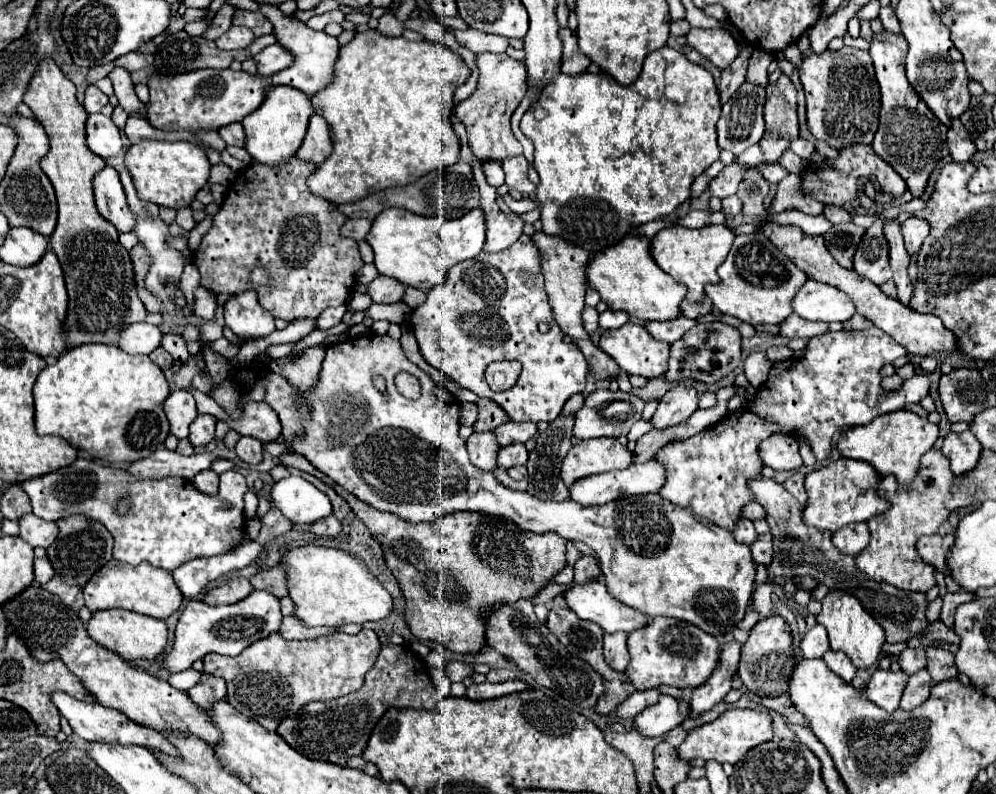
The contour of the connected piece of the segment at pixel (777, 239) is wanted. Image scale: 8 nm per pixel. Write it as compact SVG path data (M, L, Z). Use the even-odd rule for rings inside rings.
M762 222L758 226L758 230L762 234L766 234L768 240L774 242L782 250L782 254L786 254L808 278L826 282L826 284L842 290L844 294L848 294L856 306L856 312L862 314L864 318L868 318L874 326L884 330L888 336L892 336L898 344L906 346L910 356L928 356L936 350L956 350L954 334L950 334L950 330L946 330L946 326L942 326L942 320L938 316L920 314L920 312L912 310L910 306L886 296L874 282L870 282L862 276L856 276L854 270L842 268L832 258L832 254L826 250L822 236L808 236L798 226L780 226L774 222Z

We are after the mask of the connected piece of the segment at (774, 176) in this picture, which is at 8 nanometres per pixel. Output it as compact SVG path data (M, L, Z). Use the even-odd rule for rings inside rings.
M758 164L756 170L770 182L770 184L778 184L782 178L786 178L790 172L780 166L780 164Z

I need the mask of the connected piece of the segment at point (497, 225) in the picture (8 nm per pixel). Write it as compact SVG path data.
M474 160L470 162L474 170L474 178L478 182L480 194L480 206L486 214L486 252L500 252L508 246L512 246L522 236L524 222L514 212L502 212L498 204L497 188L492 188L486 181L482 162Z

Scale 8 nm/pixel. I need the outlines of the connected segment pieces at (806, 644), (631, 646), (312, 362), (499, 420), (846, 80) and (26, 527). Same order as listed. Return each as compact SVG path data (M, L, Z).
M816 624L814 628L810 628L804 638L802 638L802 654L806 658L822 658L822 654L830 648L828 646L828 634L826 634L826 628L822 624Z
M658 616L642 626L642 630L628 634L626 646L630 652L630 664L624 674L628 682L640 692L658 688L662 684L692 690L710 678L718 662L718 642L714 640L714 636L706 634L694 624L664 616Z
M318 344L318 346L306 348L304 352L300 352L294 358L288 358L284 364L282 364L282 358L272 360L270 370L288 378L298 390L310 390L314 386L314 382L318 380L318 372L320 372L320 366L324 360L324 350L326 348L322 344Z
M480 398L478 408L480 408L480 414L478 414L478 420L474 424L474 432L494 430L496 426L500 426L508 420L506 412L496 402L492 402L490 398Z
M808 46L800 48L806 54L798 72L806 94L808 130L816 140L822 140L836 150L842 150L844 146L872 144L878 128L880 88L870 54L848 46L836 52L826 50L826 54L814 54Z
M26 514L24 518L20 518L20 536L34 548L48 548L58 536L58 526L56 522L48 522L34 514Z

